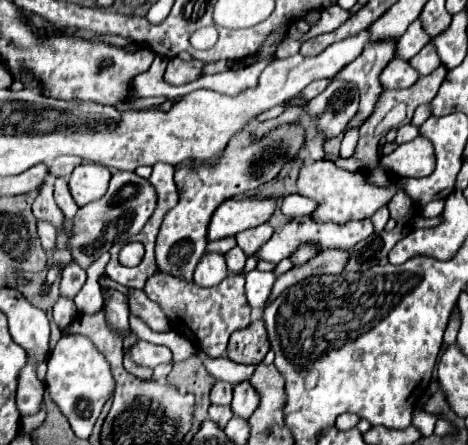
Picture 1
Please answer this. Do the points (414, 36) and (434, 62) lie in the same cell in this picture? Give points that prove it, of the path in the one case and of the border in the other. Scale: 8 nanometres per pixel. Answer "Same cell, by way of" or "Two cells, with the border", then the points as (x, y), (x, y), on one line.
Two cells, with the border (408, 61), (429, 43)

